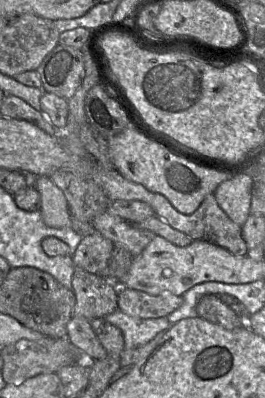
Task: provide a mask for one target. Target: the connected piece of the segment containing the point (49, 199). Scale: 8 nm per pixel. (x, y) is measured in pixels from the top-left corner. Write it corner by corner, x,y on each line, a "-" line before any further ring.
50,176
35,177
32,186
40,194
40,212
45,225
51,228
71,227
71,215
65,195

